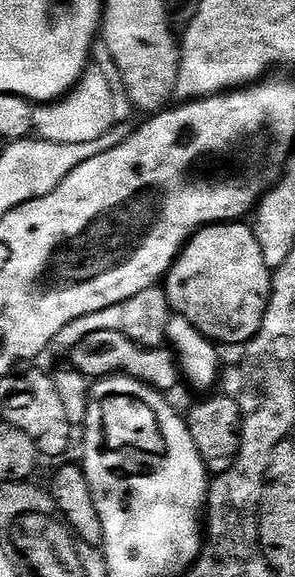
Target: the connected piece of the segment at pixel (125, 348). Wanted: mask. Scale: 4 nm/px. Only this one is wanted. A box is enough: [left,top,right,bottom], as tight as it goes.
[68,330,180,394]

